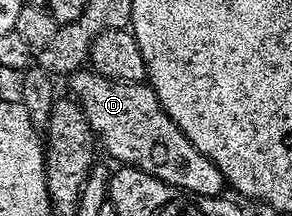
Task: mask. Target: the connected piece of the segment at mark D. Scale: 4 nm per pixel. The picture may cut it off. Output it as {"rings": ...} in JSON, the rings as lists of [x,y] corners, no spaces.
{"rings":[[[83,67],[75,73],[71,73],[68,78],[70,84],[69,92],[73,100],[78,102],[79,107],[84,111],[84,115],[90,124],[90,130],[95,138],[115,157],[118,161],[123,161],[123,166],[139,173],[146,173],[155,181],[168,183],[171,189],[184,189],[186,192],[196,197],[217,197],[224,189],[222,172],[176,127],[176,123],[164,111],[160,99],[150,88],[149,84],[136,81],[114,81],[111,77],[101,77],[95,73],[93,68]]]}

